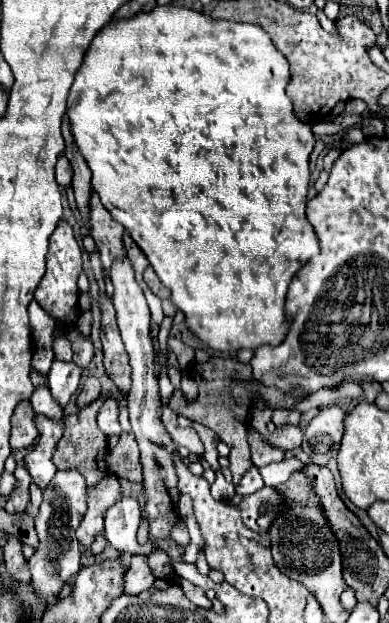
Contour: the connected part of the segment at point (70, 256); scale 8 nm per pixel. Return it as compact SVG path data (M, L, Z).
M61 220L55 228L55 232L49 238L49 252L47 252L47 272L43 280L39 282L35 290L35 300L43 306L47 314L51 314L63 328L77 322L77 302L79 302L79 290L77 290L77 278L81 274L81 248L73 238L73 228Z

